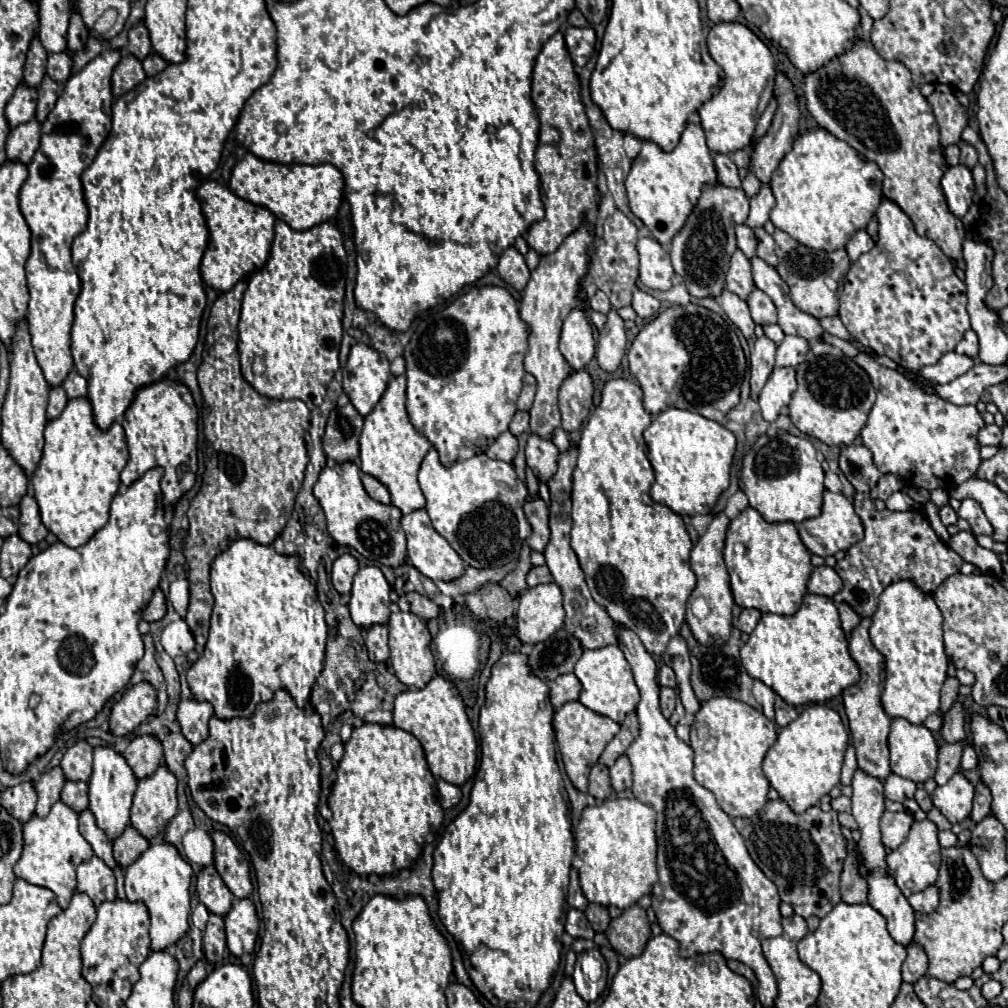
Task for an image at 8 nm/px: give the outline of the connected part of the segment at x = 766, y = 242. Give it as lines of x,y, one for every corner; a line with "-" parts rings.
758,227
754,229
756,233
756,239
758,239
758,249
756,249
756,255
766,261
770,267
776,267
778,265
778,257
774,253
774,237
770,233
764,231
764,227

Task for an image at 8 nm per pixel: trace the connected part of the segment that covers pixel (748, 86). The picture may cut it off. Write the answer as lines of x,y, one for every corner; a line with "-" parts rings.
716,23
708,33
708,51
712,59
724,69
726,77
722,89
710,101
706,101
698,113
710,151
732,153
750,145
750,137
760,117
760,93
764,91
768,79
774,77
776,63
768,45
742,23

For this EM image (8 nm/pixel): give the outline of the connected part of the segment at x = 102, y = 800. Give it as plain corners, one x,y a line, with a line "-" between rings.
98,745
94,749
94,769
88,779
90,811
94,813
98,827
104,829
110,839
116,839
116,835
120,835
120,831
124,831
124,827
130,823
130,807
132,807
132,795
136,791
136,783
138,779
132,767
126,763
124,755
104,745

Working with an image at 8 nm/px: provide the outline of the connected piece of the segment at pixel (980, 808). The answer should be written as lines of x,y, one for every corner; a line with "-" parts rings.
980,781
980,783
976,785
976,793
974,793
974,809
972,809
972,813
970,813
972,819
974,819
974,821
984,819
984,815
990,813
990,803
992,803
992,795
990,795
986,783

